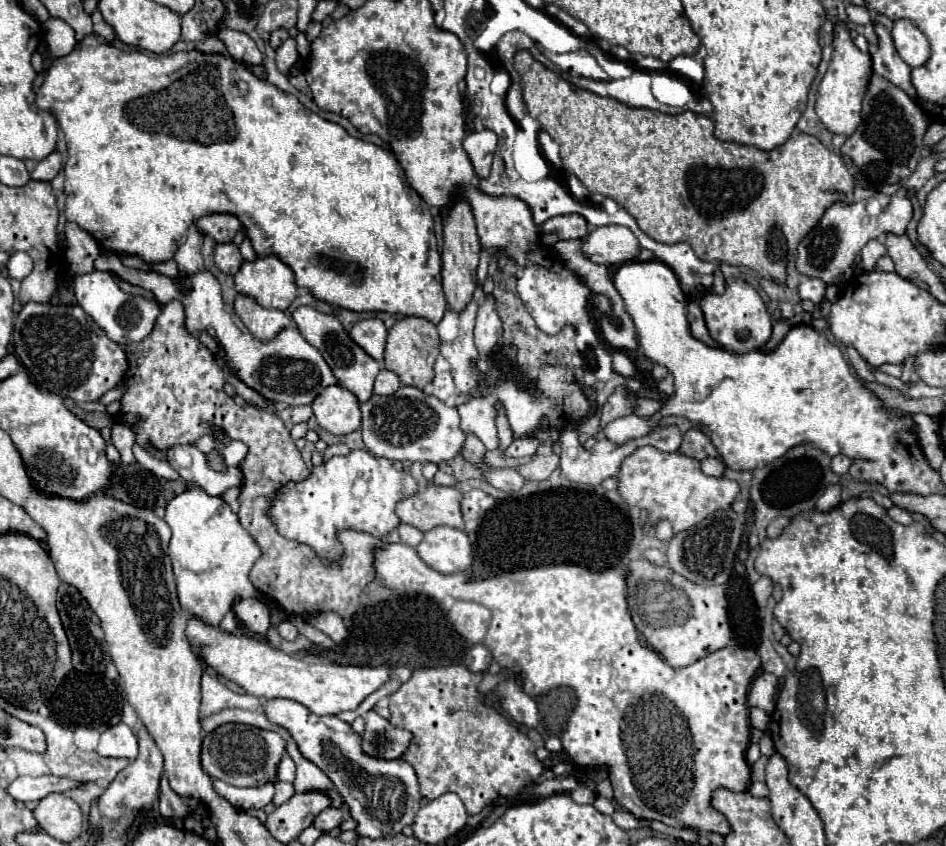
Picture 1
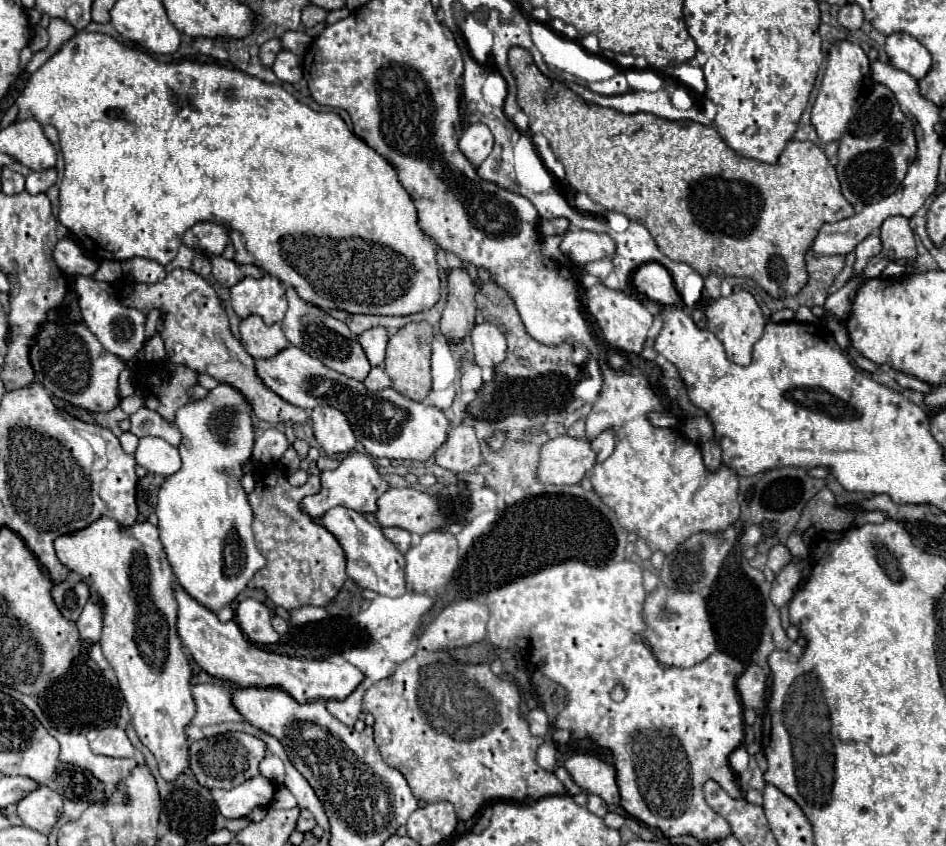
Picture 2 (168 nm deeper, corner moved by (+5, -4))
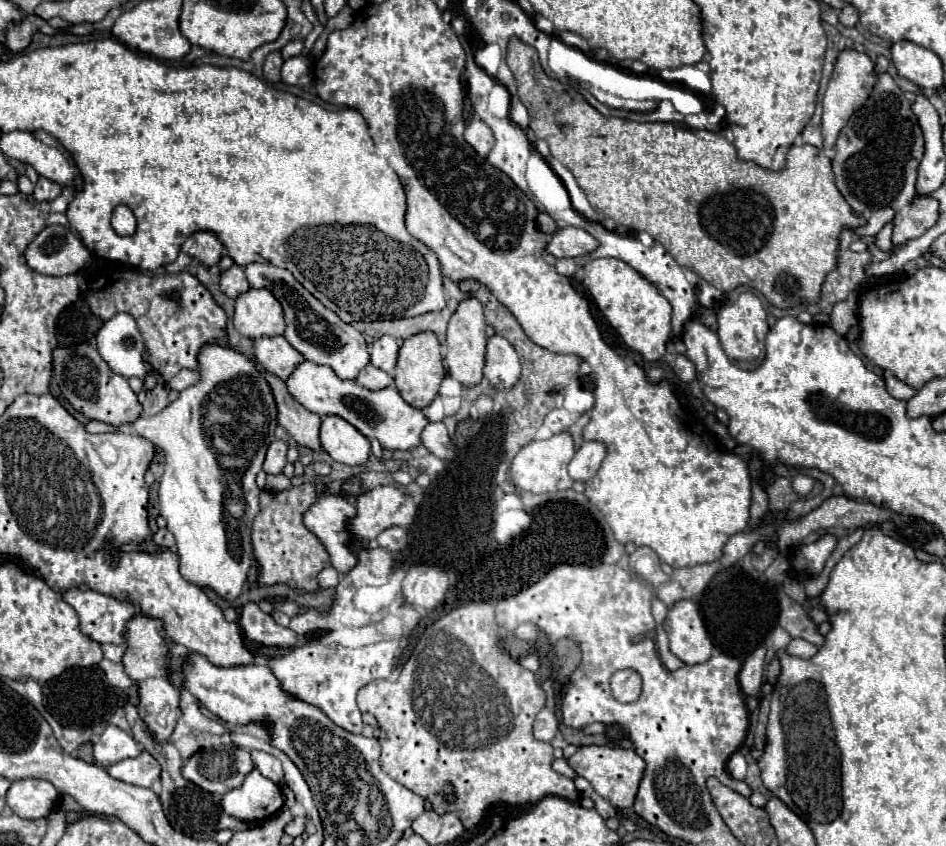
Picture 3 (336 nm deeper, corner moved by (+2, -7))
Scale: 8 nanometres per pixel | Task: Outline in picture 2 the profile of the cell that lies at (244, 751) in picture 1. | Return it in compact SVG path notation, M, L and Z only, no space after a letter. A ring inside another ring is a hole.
M225 733L211 739L191 743L189 763L197 781L207 789L231 789L241 785L245 779L253 779L259 773L259 763L265 757L267 747L261 739L247 733Z

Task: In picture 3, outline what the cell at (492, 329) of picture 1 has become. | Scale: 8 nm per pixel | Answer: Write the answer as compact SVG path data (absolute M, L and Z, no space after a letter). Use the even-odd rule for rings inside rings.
M492 336L486 346L484 378L488 378L496 390L506 390L520 380L520 372L520 358L512 344L502 336Z

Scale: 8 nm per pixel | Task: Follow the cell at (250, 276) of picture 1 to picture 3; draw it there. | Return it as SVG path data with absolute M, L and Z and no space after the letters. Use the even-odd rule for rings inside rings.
M254 290L236 298L234 328L244 338L272 338L284 334L284 312L270 290Z

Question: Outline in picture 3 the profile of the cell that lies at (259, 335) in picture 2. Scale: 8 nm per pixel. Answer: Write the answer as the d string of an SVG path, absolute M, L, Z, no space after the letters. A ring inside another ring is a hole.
M284 336L254 340L254 352L256 362L260 362L270 374L282 380L290 378L296 366L304 362L304 356L296 348L292 348Z

